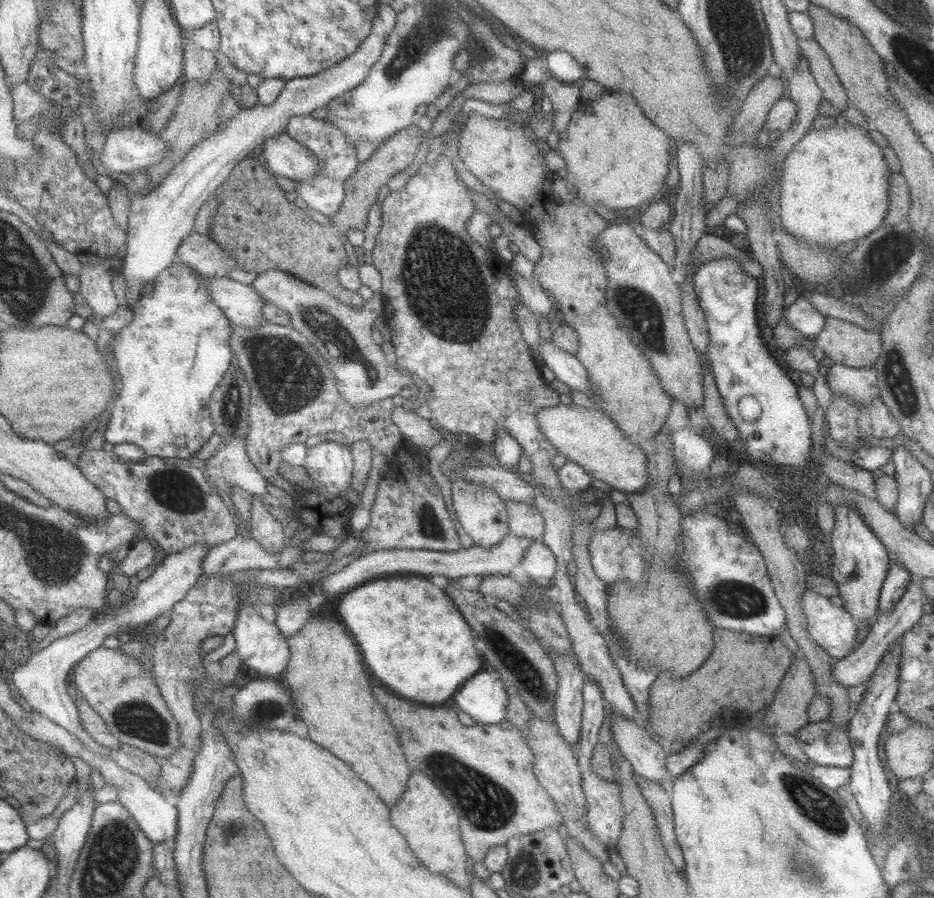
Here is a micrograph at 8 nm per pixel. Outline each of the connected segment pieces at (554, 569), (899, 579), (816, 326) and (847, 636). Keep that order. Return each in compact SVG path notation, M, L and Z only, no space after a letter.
M538 539L526 551L522 567L534 578L554 578L559 572L559 560L544 539Z
M891 562L879 596L879 614L888 614L894 610L893 606L904 596L913 576L901 564Z
M802 298L790 304L786 313L786 324L810 338L820 334L826 323L826 316L812 307L810 301Z
M807 589L803 593L803 611L811 637L836 660L854 649L857 626L843 608L833 605L828 596Z

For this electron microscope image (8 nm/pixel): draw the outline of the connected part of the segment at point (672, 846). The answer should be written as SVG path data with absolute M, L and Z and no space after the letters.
M636 772L634 773L634 779L638 782L638 786L641 786L642 795L649 807L652 808L652 813L654 813L656 825L668 856L674 866L684 875L685 860L676 837L671 797L666 794L664 788L658 782L650 782L650 780L646 780Z

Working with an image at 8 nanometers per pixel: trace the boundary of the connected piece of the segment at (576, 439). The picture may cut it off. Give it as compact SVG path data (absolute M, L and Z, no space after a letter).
M574 403L560 404L542 410L540 422L545 435L557 445L561 454L567 456L568 461L580 464L594 479L626 492L637 492L647 485L649 476L646 453L640 446L633 444L617 422L606 417L602 410L584 408Z

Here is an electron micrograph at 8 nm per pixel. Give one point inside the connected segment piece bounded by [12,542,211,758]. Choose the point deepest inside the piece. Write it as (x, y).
(46, 681)

